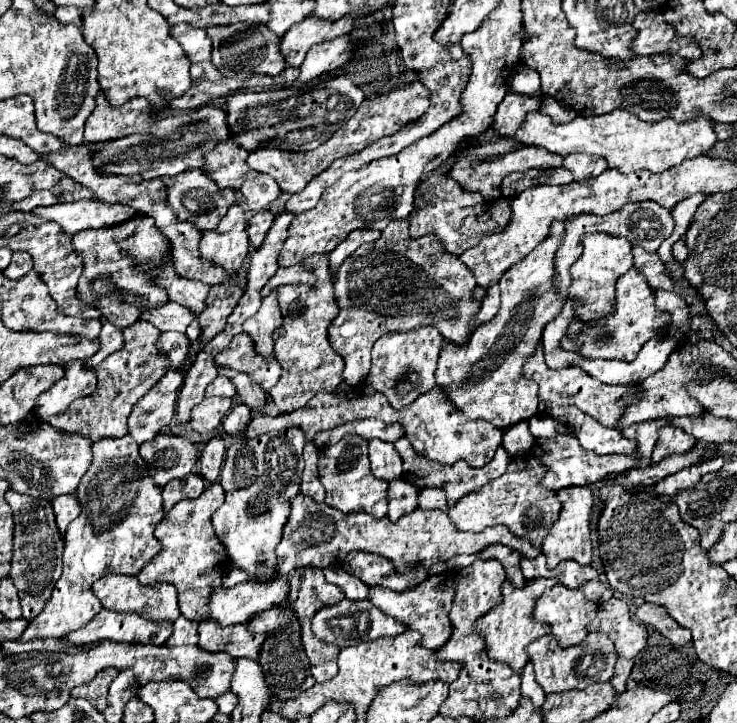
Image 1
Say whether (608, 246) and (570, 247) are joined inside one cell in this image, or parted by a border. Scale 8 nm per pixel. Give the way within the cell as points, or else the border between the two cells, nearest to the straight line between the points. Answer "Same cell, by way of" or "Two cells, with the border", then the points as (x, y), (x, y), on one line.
Two cells, with the border (569, 298), (569, 289), (572, 285), (570, 268), (582, 255), (580, 240), (583, 235), (605, 232), (613, 237), (627, 238), (627, 241), (632, 246)

